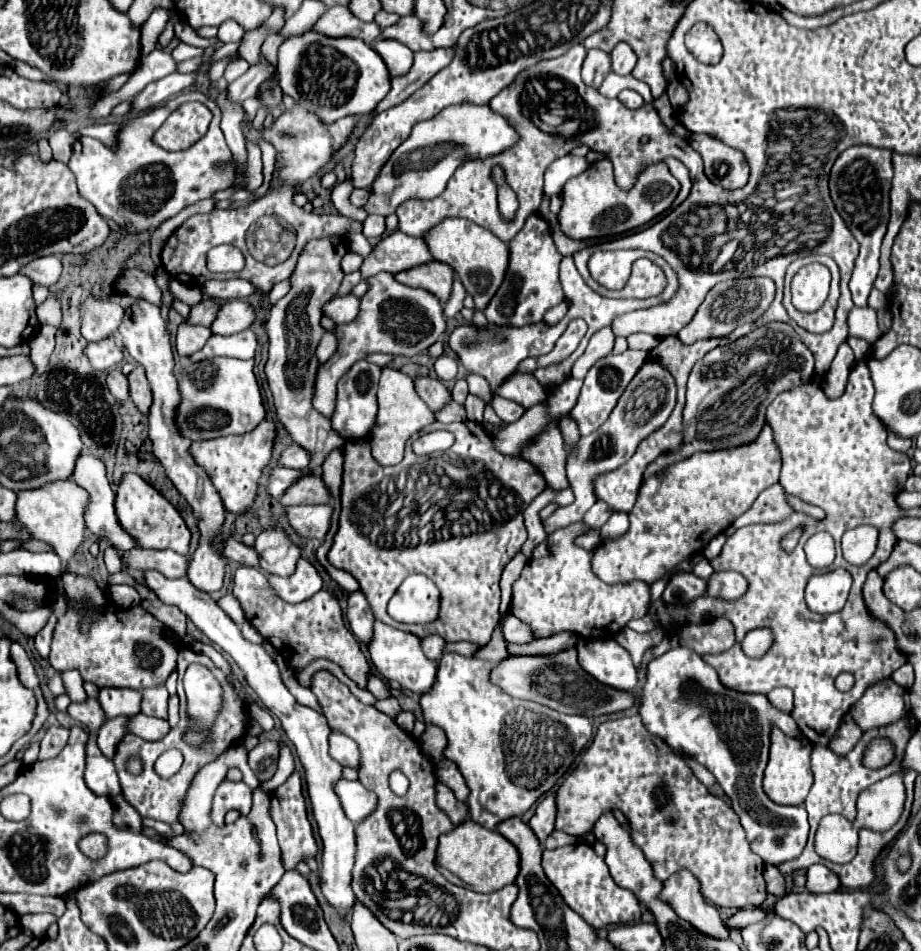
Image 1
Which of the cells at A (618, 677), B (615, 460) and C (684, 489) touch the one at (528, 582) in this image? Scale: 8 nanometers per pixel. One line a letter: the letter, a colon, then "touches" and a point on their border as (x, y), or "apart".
A: touches (598, 637)
B: touches (568, 526)
C: touches (614, 582)

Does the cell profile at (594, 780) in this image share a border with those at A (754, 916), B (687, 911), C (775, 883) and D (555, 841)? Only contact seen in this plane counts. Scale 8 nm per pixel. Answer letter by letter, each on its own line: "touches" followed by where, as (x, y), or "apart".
A: touches (745, 908)
B: touches (700, 885)
C: touches (765, 879)
D: touches (567, 833)

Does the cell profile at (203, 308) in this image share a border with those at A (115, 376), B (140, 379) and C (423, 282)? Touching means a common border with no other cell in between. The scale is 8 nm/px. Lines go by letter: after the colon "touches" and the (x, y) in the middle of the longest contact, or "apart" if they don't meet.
A: apart
B: apart
C: apart

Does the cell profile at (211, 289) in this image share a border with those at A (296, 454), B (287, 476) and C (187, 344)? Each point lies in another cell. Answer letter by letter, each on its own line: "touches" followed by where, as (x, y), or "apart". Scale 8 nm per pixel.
A: apart
B: apart
C: apart

